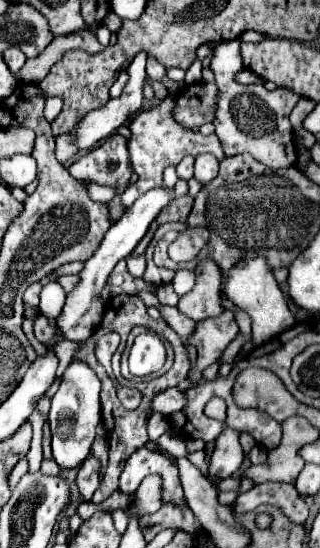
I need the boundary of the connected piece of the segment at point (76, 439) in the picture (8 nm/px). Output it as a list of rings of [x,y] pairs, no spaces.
[[[71,363],[63,377],[61,387],[51,401],[49,425],[53,435],[53,459],[61,469],[75,469],[91,453],[91,443],[95,439],[95,429],[101,423],[101,403],[99,403],[101,381],[85,363]]]

